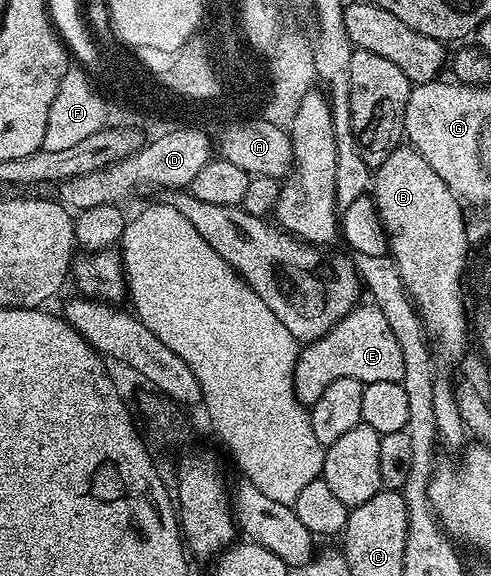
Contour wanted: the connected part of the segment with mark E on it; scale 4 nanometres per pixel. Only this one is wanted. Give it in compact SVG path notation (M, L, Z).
M356 305L354 310L331 327L325 336L315 342L308 342L299 351L299 359L295 365L295 399L303 406L310 408L315 401L338 378L357 380L364 384L377 380L402 382L403 357L401 344L397 344L397 336L393 336L393 328L381 316L375 305Z

